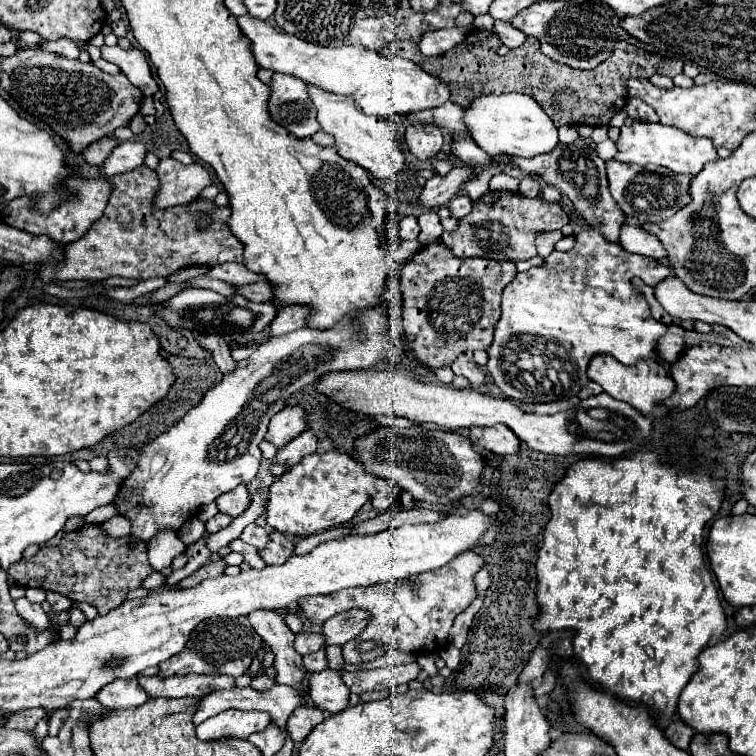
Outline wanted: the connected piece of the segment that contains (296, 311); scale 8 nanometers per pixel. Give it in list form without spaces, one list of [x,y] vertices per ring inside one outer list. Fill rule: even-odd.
[[[283,306],[277,314],[277,318],[271,322],[269,334],[271,336],[283,336],[289,332],[295,332],[295,330],[305,326],[307,316],[309,316],[309,312],[305,306]]]

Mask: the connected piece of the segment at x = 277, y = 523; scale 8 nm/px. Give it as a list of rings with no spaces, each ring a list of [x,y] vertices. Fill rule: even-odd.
[[[331,450],[325,454],[311,454],[303,458],[299,464],[291,466],[269,488],[267,524],[283,534],[295,536],[325,532],[329,528],[349,522],[357,514],[357,510],[368,501],[375,510],[385,512],[385,509],[391,508],[393,502],[398,500],[393,496],[393,492],[397,490],[389,480],[365,472],[355,458],[349,458],[343,452]],[[371,486],[375,488],[373,494]]]

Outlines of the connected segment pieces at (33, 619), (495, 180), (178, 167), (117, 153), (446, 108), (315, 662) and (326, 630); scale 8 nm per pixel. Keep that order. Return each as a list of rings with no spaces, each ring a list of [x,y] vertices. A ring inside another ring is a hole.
[[[17,598],[17,600],[15,600],[15,608],[17,608],[19,616],[23,616],[33,628],[43,630],[43,628],[49,626],[47,614],[45,614],[45,610],[41,608],[41,604],[33,604],[33,602],[29,602],[27,598]]]
[[[500,173],[491,178],[489,187],[493,192],[509,191],[518,193],[519,180],[510,175]]]
[[[173,158],[159,160],[157,166],[157,178],[159,178],[159,190],[155,194],[155,210],[165,210],[177,204],[189,204],[193,202],[199,192],[211,184],[211,176],[207,168],[201,164],[181,164]]]
[[[121,142],[115,146],[115,150],[109,154],[109,158],[99,166],[99,172],[103,176],[115,176],[123,172],[131,172],[137,166],[143,164],[145,158],[145,146],[141,142]]]
[[[445,102],[443,106],[431,108],[431,110],[421,110],[415,114],[409,114],[409,122],[423,122],[423,124],[435,124],[439,128],[445,128],[449,134],[451,132],[463,132],[467,134],[465,124],[461,122],[463,116],[463,106],[457,106],[453,102]]]
[[[317,650],[315,654],[307,654],[307,656],[303,656],[303,664],[305,664],[307,672],[319,672],[319,670],[329,668],[325,650]]]
[[[347,610],[329,618],[321,628],[321,634],[325,636],[325,646],[331,646],[331,644],[341,646],[357,638],[359,632],[365,628],[367,618],[369,614],[365,610]]]

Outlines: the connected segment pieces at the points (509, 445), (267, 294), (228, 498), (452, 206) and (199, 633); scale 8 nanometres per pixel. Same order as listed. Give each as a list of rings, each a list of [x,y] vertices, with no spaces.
[[[503,424],[491,428],[471,428],[469,440],[473,446],[499,456],[513,456],[519,452],[521,446],[519,438],[515,438],[515,434]]]
[[[259,280],[259,282],[253,282],[253,284],[237,286],[235,294],[243,296],[243,298],[247,298],[251,302],[267,302],[267,300],[273,298],[273,288],[265,280]]]
[[[239,484],[235,490],[221,494],[215,502],[219,506],[219,512],[231,514],[231,518],[237,518],[239,514],[243,514],[247,510],[247,506],[249,506],[251,500],[249,500],[247,486],[245,484]]]
[[[455,196],[449,204],[447,204],[451,218],[463,218],[469,210],[471,210],[471,200],[467,196]]]
[[[247,616],[243,618],[211,618],[211,622],[201,622],[187,642],[187,650],[183,654],[175,654],[167,662],[159,664],[157,676],[185,676],[185,674],[227,674],[227,676],[241,676],[255,658],[257,650],[261,648],[261,638],[255,634],[253,626],[249,624]]]

